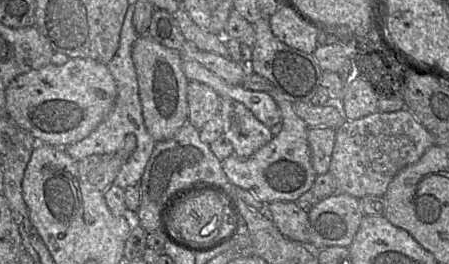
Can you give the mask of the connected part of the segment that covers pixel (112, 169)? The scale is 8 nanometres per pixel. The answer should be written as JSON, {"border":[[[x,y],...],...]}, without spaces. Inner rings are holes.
{"border":[[[129,134],[125,139],[123,148],[109,154],[103,154],[104,156],[99,166],[86,175],[88,181],[99,190],[108,189],[135,151],[136,146],[136,136]]]}

